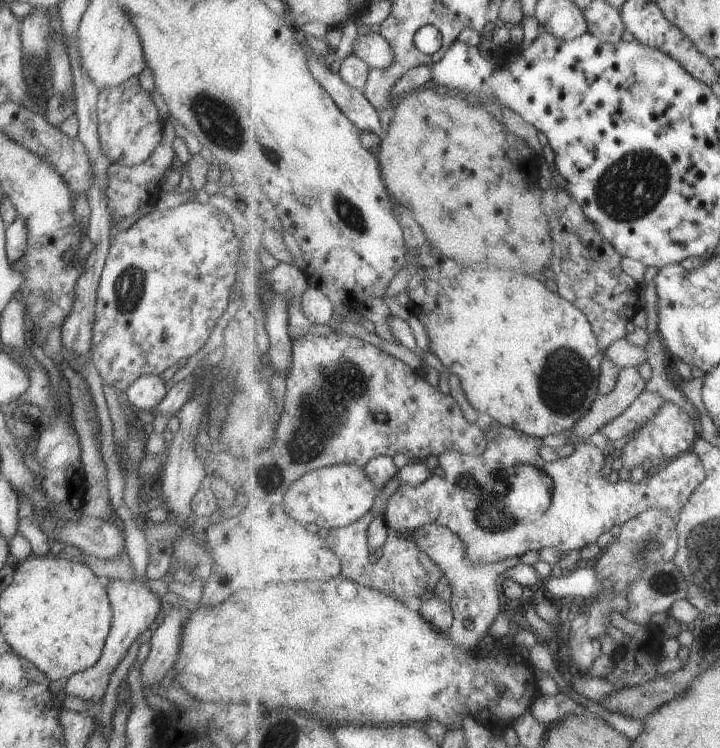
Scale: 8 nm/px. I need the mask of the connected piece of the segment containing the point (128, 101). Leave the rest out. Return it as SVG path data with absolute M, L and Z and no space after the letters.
M129 77L117 86L99 89L96 117L101 150L109 163L126 167L141 164L162 140L163 121L151 95L141 88L137 77Z

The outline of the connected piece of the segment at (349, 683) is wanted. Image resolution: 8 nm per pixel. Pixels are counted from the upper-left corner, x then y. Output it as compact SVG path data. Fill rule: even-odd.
M343 576L337 577L328 581L297 581L297 582L288 582L288 583L269 583L266 587L263 587L262 589L241 589L236 590L233 594L230 594L229 597L227 597L223 602L220 602L219 604L213 605L213 606L207 606L207 605L199 605L195 606L193 610L190 612L190 615L184 620L184 623L182 624L181 630L180 630L180 641L178 646L177 658L174 660L174 663L172 664L172 668L170 670L170 674L168 677L168 680L166 681L167 684L169 684L171 687L176 688L183 688L189 696L193 697L195 701L199 702L217 702L217 703L237 703L237 702L263 702L265 706L269 706L269 708L281 708L281 706L285 706L285 708L293 708L293 710L305 710L305 712L309 712L309 714L313 714L313 716L319 716L319 718L327 718L329 722L326 722L328 725L333 726L334 724L338 724L341 726L342 724L355 724L355 725L367 725L371 724L372 726L379 726L382 722L400 722L404 725L409 725L410 722L423 722L424 724L427 724L429 720L436 719L440 724L444 725L447 731L454 731L455 729L463 729L468 730L468 727L470 724L475 724L475 722L479 721L480 723L483 723L485 727L487 727L491 732L494 732L496 730L501 729L502 732L506 730L506 728L509 725L513 725L513 722L515 722L521 715L524 715L525 711L528 711L529 708L531 708L531 704L533 704L533 700L536 698L537 690L539 690L537 685L538 678L536 677L535 668L533 665L528 661L527 663L515 663L512 660L512 650L513 646L506 649L504 652L502 652L500 655L497 655L495 658L493 656L489 656L489 650L487 651L481 651L479 648L476 648L475 651L479 651L479 656L471 656L470 651L464 651L463 649L460 649L458 645L456 645L453 640L451 640L451 637L448 635L448 633L439 633L436 628L434 627L434 624L429 622L428 620L425 620L421 614L419 614L418 611L413 611L411 608L408 608L405 603L403 603L402 599L396 598L395 596L389 595L388 593L384 593L380 590L375 590L372 588L369 588L368 586L359 584L358 582L355 582L354 580L344 578ZM243 682L249 682L249 690L243 690ZM500 689L505 689L506 693L504 694L504 697L500 697Z

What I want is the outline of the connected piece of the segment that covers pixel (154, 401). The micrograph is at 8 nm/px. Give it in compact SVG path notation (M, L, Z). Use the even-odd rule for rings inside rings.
M141 375L131 382L125 392L129 404L150 412L163 400L167 389L168 383L164 383L158 375Z

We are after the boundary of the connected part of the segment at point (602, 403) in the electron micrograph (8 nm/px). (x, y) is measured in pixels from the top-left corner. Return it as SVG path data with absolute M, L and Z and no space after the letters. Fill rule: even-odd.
M623 367L615 390L606 395L599 394L591 410L569 431L583 439L589 438L591 434L600 431L608 422L623 414L645 389L646 380L643 380L637 367Z

